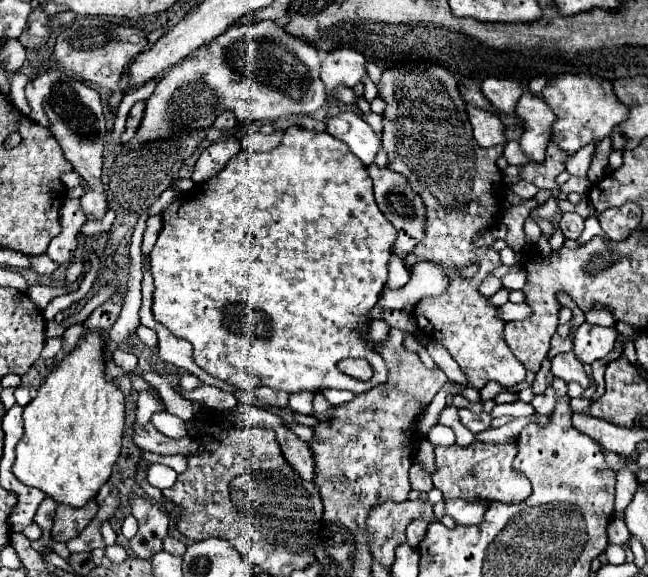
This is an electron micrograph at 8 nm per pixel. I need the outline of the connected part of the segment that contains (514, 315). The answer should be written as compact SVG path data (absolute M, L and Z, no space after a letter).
M506 302L504 306L498 308L498 316L502 316L504 322L510 322L510 320L522 320L526 316L530 316L532 310L528 304L512 304L512 302Z

